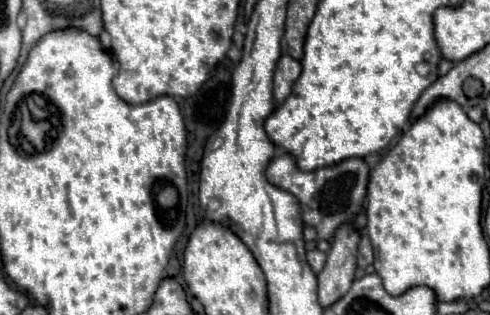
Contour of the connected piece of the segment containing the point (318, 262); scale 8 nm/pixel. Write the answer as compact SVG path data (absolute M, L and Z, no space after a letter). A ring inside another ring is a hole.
M320 250L308 252L308 264L312 266L312 270L314 270L316 274L324 268L324 262L326 262L326 254L324 254L324 252L320 252Z

